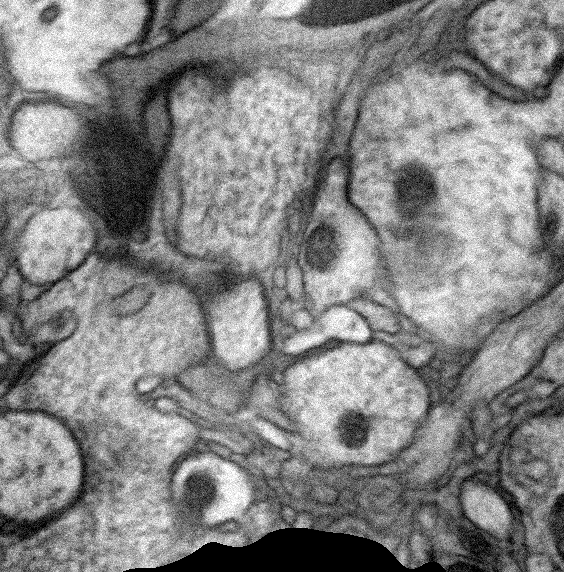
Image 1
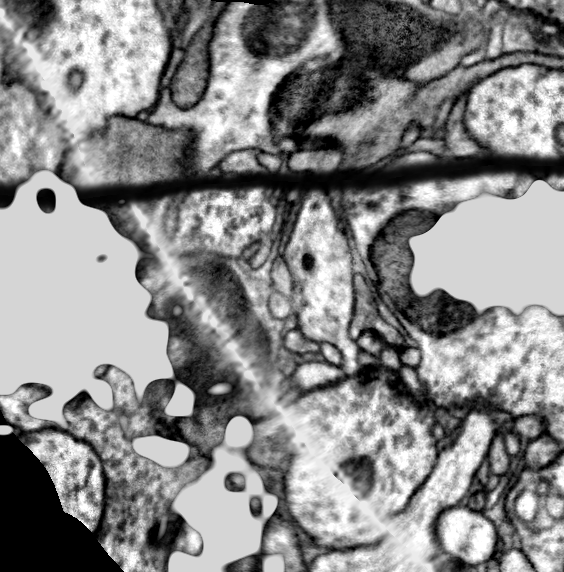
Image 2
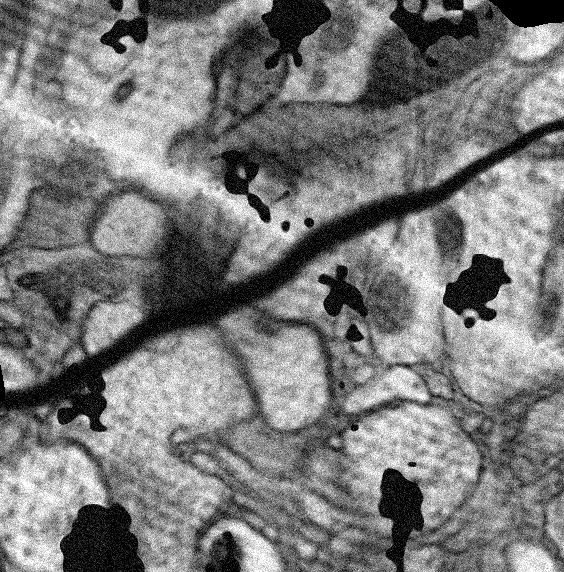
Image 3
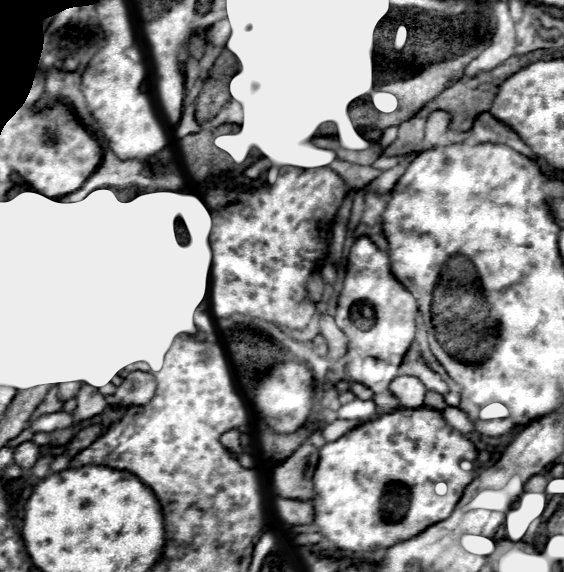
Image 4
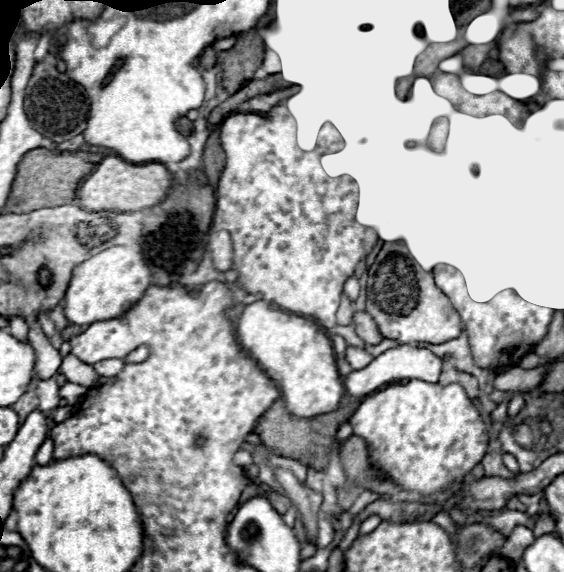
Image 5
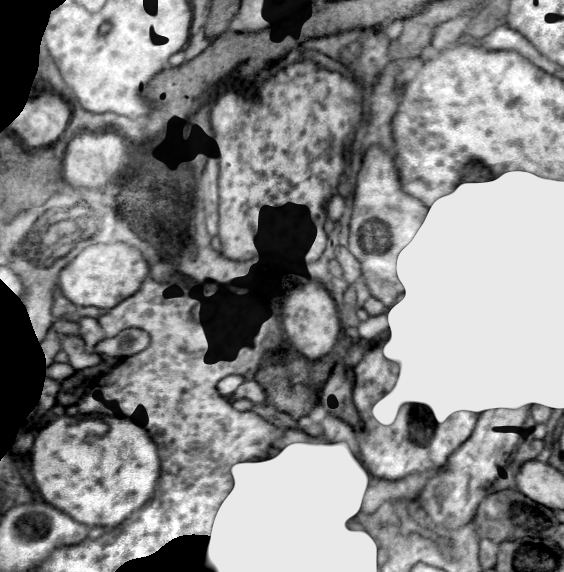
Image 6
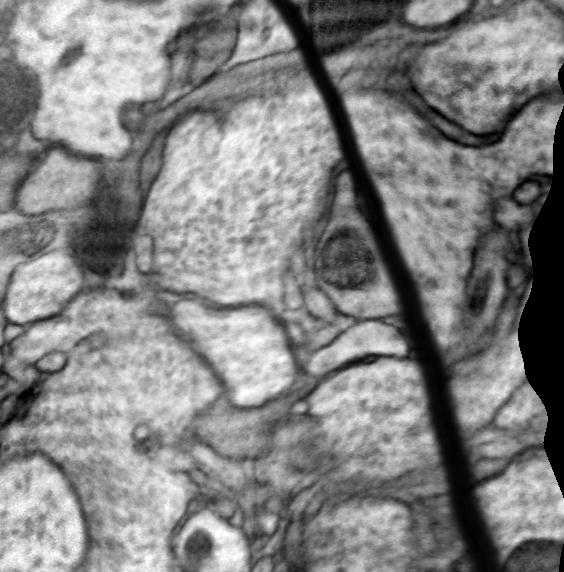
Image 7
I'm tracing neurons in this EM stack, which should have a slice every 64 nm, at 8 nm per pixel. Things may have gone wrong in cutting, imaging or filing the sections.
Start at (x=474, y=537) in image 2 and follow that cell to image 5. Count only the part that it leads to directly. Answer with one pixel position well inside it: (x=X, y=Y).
(x=547, y=558)

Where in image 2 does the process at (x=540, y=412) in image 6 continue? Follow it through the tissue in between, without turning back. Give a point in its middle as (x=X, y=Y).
(x=499, y=460)

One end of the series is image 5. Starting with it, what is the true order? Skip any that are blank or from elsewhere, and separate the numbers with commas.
5, 7, 3, 1, 6, 4, 2

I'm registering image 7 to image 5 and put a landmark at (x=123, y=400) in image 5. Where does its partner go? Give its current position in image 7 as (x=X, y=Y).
(x=66, y=398)

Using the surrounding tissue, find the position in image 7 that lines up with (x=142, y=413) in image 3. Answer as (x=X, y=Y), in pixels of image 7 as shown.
(x=101, y=413)

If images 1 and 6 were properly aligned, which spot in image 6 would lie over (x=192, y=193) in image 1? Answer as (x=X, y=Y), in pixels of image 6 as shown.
(x=229, y=200)

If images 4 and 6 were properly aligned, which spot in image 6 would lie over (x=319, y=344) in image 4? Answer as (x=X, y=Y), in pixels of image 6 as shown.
(x=332, y=270)

